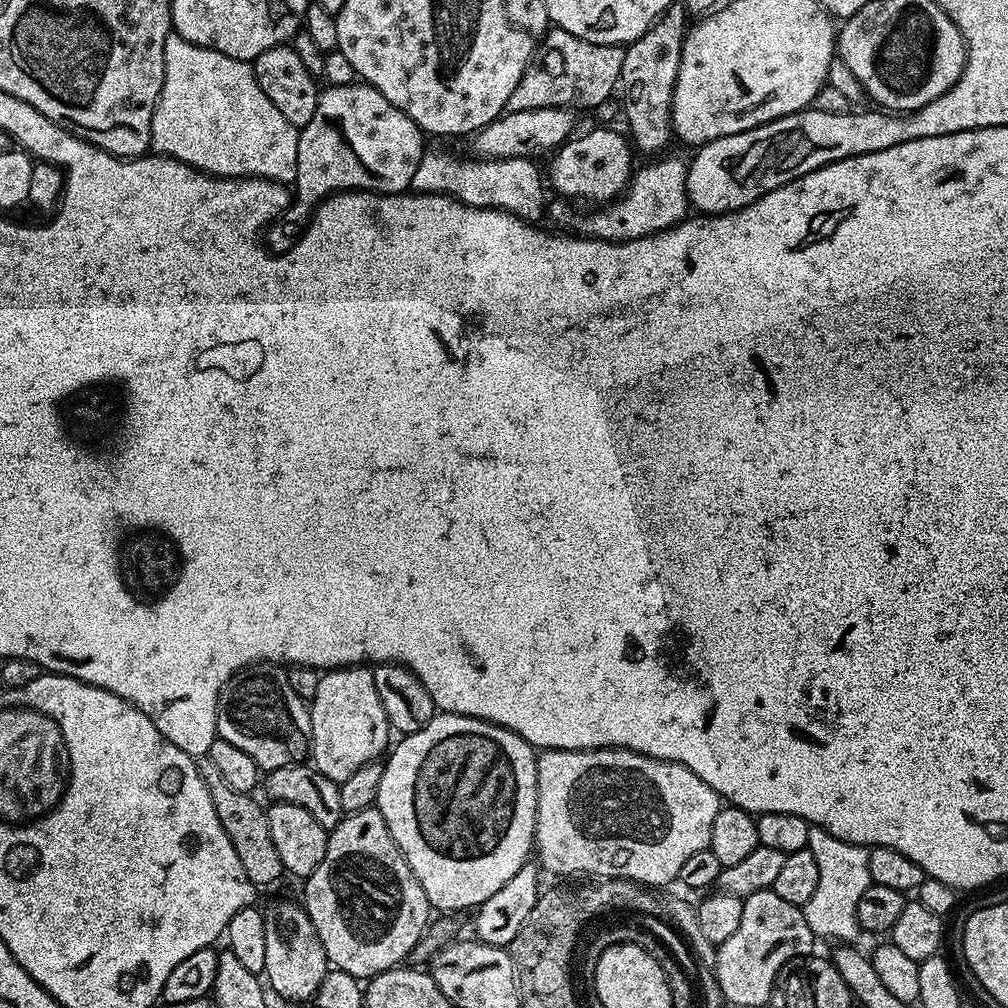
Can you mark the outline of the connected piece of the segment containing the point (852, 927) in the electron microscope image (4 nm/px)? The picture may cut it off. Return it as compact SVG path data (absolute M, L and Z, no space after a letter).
M810 827L807 848L813 852L818 862L818 886L810 900L803 904L804 917L810 926L813 937L829 936L836 942L852 942L862 929L856 911L858 900L873 883L868 865L869 849L863 844L851 844L834 838L825 828Z

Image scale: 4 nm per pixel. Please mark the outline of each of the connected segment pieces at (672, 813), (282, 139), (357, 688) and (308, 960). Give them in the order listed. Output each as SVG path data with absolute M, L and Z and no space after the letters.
M549 748L541 751L536 758L536 838L534 852L541 869L553 872L556 876L576 876L579 872L585 872L588 876L617 876L620 880L633 880L636 886L657 886L656 884L668 884L679 877L682 865L698 850L709 848L710 830L714 830L714 818L718 818L722 801L720 795L694 770L690 770L684 764L675 764L665 760L655 760L649 756L643 756L637 752L631 752L625 748L595 748L579 752L578 750L554 750Z
M169 34L164 42L164 81L160 97L156 100L156 109L152 114L152 143L151 147L161 156L173 156L175 160L181 160L192 168L198 168L201 172L207 172L209 176L262 176L266 180L278 180L281 182L292 182L296 179L296 167L298 166L298 138L299 131L286 118L270 98L258 86L256 81L256 69L247 60L230 58L218 50L210 50L198 46L194 42L186 42L186 38Z
M368 666L325 671L321 675L324 677L316 684L312 700L310 696L310 760L319 772L326 774L326 778L337 782L350 778L362 770L362 766L379 761L389 747L386 710L382 710L372 674L373 669Z
M280 900L269 908L265 907L263 914L266 922L266 966L263 975L267 987L272 987L284 1000L311 1001L322 986L324 976L330 971L330 965L308 913L299 903Z

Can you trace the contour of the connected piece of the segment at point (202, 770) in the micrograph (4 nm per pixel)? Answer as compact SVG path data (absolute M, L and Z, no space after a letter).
M202 756L196 760L196 769L206 782L206 790L210 790L210 802L214 802L214 810L218 814L218 822L222 822L222 830L230 838L234 851L238 854L238 862L242 862L242 870L246 870L246 878L250 878L253 886L272 884L279 876L285 875L282 858L278 858L278 850L274 846L274 838L270 838L270 822L265 805L260 805L255 795L242 794L230 787L222 778L218 766L210 757Z

